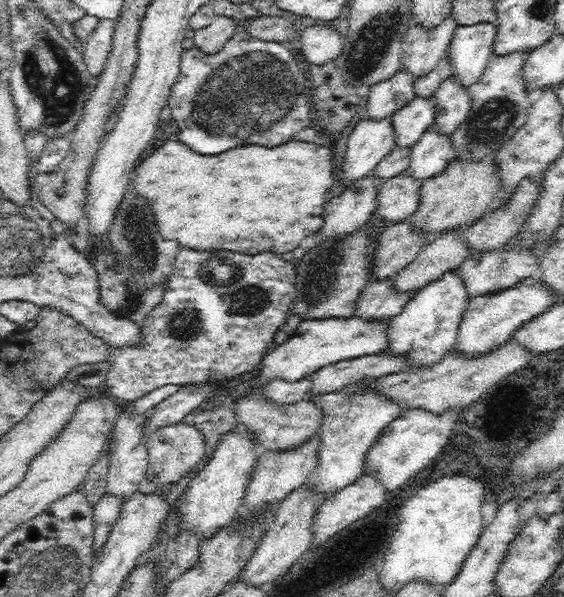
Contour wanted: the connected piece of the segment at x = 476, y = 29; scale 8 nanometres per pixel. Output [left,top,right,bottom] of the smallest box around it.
[447,22,497,87]

